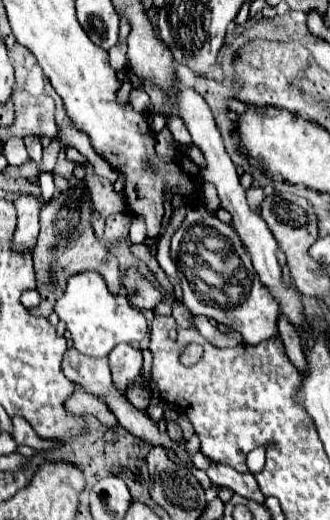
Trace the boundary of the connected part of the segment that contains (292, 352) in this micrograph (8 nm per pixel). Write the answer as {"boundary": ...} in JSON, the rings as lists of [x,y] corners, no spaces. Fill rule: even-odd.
{"boundary":[[[283,315],[279,317],[279,335],[281,335],[281,341],[285,345],[287,357],[291,359],[291,363],[295,363],[299,373],[305,375],[307,373],[307,359],[305,359],[305,353],[303,353],[301,337],[299,337],[299,333],[291,327],[291,323]]]}

